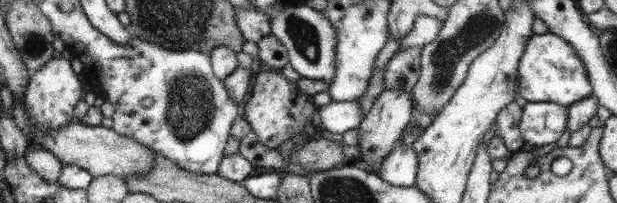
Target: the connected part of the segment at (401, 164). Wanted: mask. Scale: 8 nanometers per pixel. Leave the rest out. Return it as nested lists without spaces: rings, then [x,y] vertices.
[[[399,144],[377,175],[395,187],[413,187],[418,178],[418,169],[419,155],[413,144]]]

